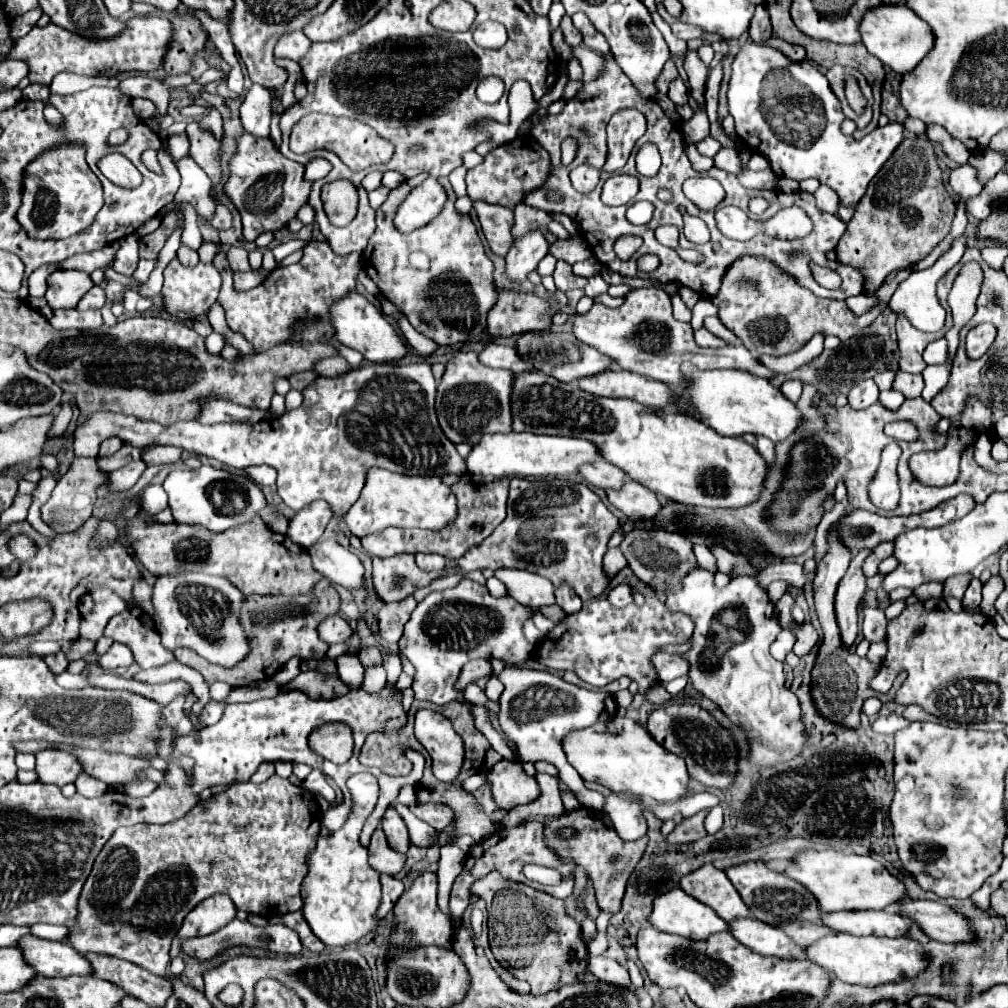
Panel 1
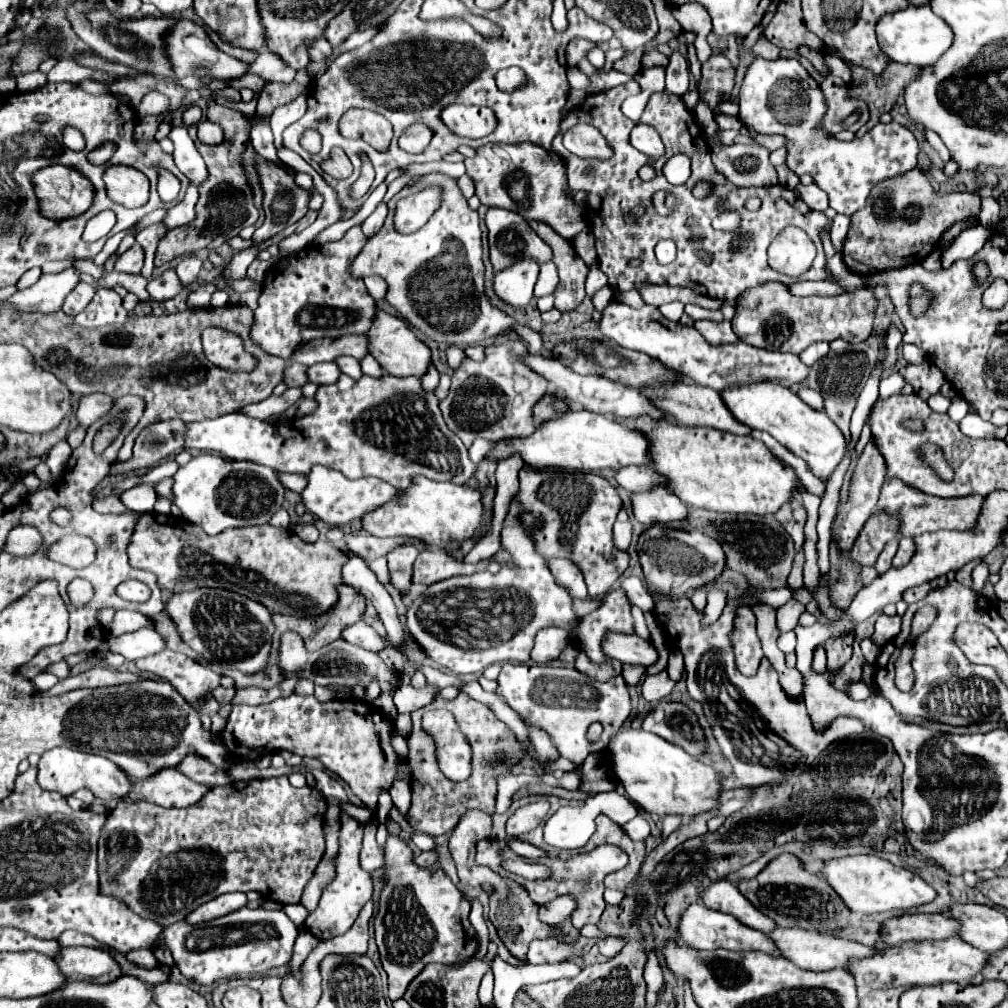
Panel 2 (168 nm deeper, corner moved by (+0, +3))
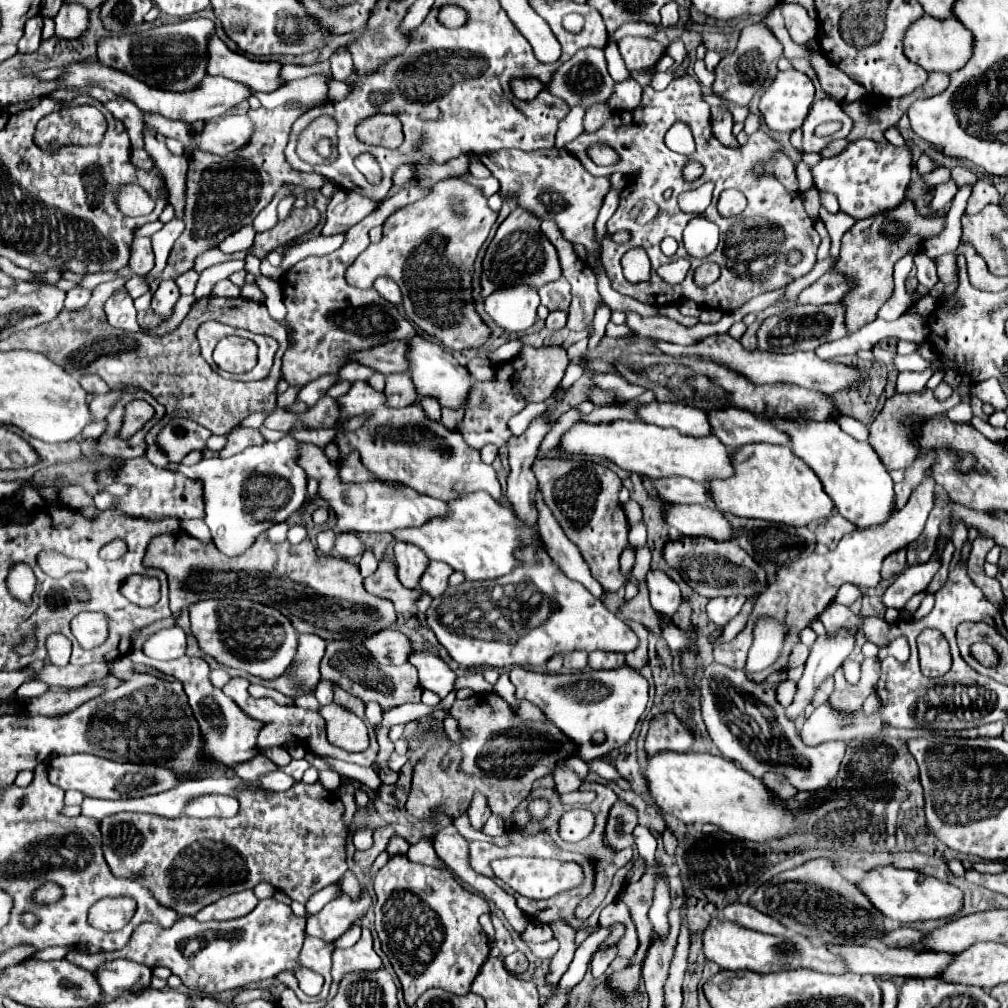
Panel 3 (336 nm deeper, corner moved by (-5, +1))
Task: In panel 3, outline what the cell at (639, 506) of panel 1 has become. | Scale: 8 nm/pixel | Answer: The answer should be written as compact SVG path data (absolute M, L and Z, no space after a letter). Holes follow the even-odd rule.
M666 505L666 521L688 537L710 537L714 541L730 541L734 537L734 527L718 509L706 509L704 505Z

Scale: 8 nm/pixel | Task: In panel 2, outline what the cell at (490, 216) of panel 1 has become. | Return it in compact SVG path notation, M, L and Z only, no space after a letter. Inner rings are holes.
M491 207L485 215L485 225L489 229L489 249L495 273L517 257L535 257L539 263L551 259L551 249L535 235L521 215Z

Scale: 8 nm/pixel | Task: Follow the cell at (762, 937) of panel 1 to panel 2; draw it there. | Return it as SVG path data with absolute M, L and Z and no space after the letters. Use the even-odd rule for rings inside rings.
M773 927L773 931L765 933L775 947L781 951L781 955L785 959L789 959L791 963L799 965L801 969L813 969L813 971L823 971L823 969L833 969L833 967L845 967L849 957L865 957L871 955L873 949L835 937L835 935L827 935L827 933L817 933L817 931L805 931L805 929L797 929L797 927Z

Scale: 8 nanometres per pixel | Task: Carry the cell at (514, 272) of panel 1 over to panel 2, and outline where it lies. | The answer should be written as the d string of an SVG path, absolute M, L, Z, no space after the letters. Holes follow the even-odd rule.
M517 259L495 275L495 293L515 307L525 307L533 297L539 265L535 259Z

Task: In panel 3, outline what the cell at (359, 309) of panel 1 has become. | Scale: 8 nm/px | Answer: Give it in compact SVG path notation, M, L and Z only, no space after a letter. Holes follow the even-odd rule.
M414 337L412 341L408 341L408 345L410 345L410 375L416 385L418 395L434 397L442 407L448 407L448 409L464 407L472 389L472 379L470 379L468 369L460 365L452 357L452 353L438 343L426 341L422 337Z

